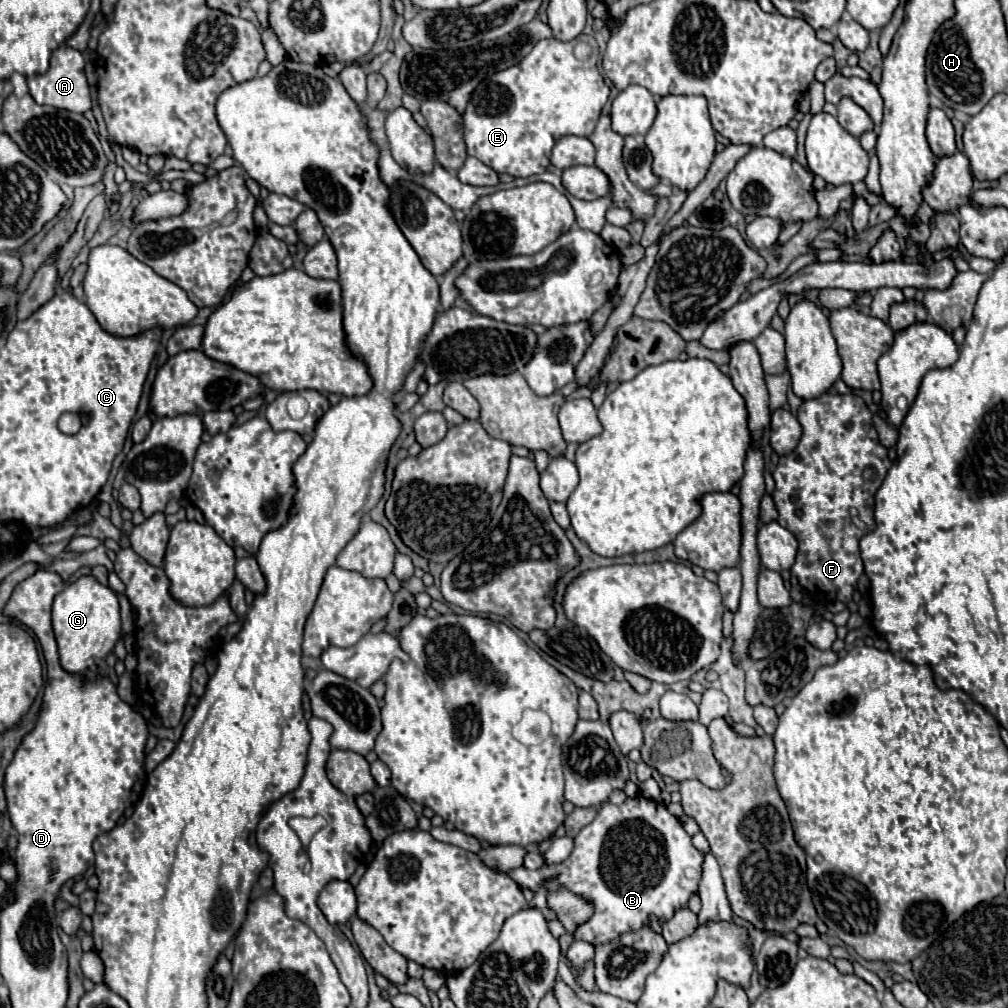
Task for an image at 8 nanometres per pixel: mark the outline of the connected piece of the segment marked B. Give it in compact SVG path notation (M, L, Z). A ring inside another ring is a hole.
M644 795L628 797L622 805L604 803L598 809L596 819L586 825L576 835L576 847L570 853L570 857L554 867L540 867L538 871L528 871L524 867L510 869L508 875L522 887L528 887L536 891L540 885L546 885L548 891L558 889L560 885L568 887L570 891L578 895L586 895L586 899L594 901L594 919L586 923L586 927L578 927L574 933L576 939L584 939L588 943L608 943L610 939L618 937L626 931L636 931L640 925L648 925L648 915L654 913L660 921L670 915L670 911L676 911L678 907L688 905L688 897L698 887L698 875L702 875L702 853L692 845L690 835L684 831L682 823L658 801L646 799ZM552 875L556 875L554 881L548 881Z

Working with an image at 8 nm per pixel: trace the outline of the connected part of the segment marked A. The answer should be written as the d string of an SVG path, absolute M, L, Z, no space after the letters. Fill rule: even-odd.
M60 45L52 53L48 73L28 77L28 87L30 87L30 95L40 105L52 105L52 107L60 107L60 109L74 111L74 113L84 113L90 109L92 99L90 99L88 81L84 75L84 57L80 51L76 51L68 45Z

